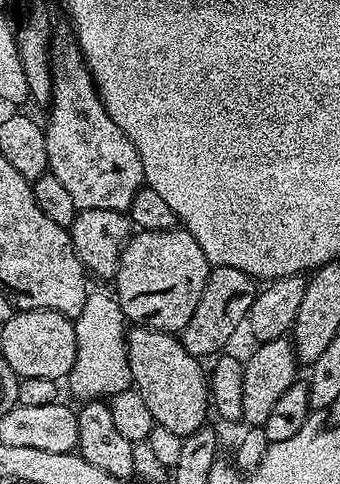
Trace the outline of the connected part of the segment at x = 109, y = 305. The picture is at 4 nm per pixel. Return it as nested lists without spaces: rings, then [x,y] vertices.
[[[92,287],[85,298],[85,306],[81,306],[81,314],[74,317],[75,333],[77,334],[77,354],[73,362],[73,368],[65,377],[65,384],[71,387],[73,395],[79,402],[110,398],[116,392],[123,392],[132,387],[131,371],[129,370],[129,358],[127,357],[127,329],[125,317],[119,299],[115,297],[114,291],[103,288]]]

